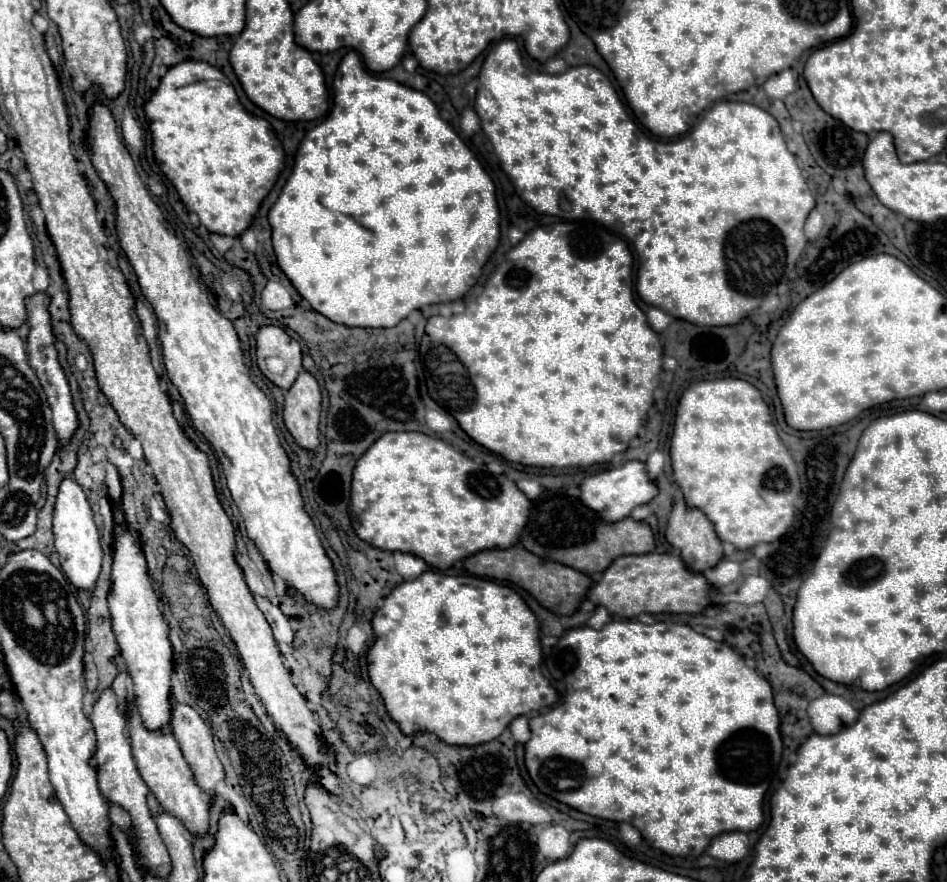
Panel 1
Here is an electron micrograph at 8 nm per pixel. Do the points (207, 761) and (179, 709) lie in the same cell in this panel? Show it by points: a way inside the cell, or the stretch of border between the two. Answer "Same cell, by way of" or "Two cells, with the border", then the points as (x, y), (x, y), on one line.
Same cell, by way of (202, 761), (181, 725)

